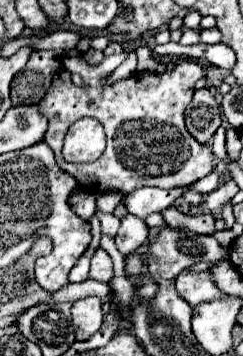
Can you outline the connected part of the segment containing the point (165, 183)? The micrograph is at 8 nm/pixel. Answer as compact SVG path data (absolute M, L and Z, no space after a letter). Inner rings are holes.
M69 51L67 55L71 57L71 63L67 65L79 65L83 85L77 87L71 81L71 71L63 67L55 75L45 97L41 99L39 109L41 113L45 113L45 117L49 117L45 143L53 149L57 165L63 171L71 173L83 189L87 189L89 193L131 193L133 189L139 189L143 185L163 189L189 187L215 169L213 151L189 135L183 117L183 111L191 103L195 91L193 85L205 75L203 65L183 61L173 71L135 73L113 85L105 85L103 79L107 79L115 69L111 57L105 57L101 65L89 65L75 51ZM85 115L101 119L101 125L105 127L107 135L107 149L105 157L99 157L95 163L73 165L61 157L61 150L69 127ZM123 123L125 131L119 131Z

